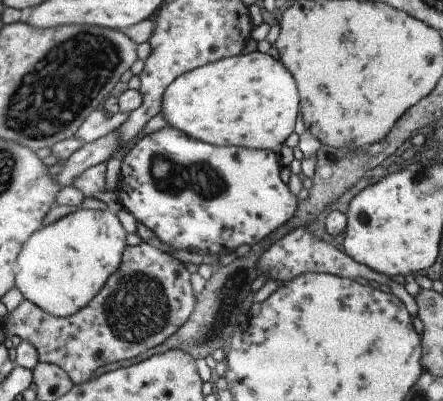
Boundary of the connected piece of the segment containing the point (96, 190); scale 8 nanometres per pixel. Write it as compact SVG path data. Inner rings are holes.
M102 162L91 168L86 168L80 176L74 178L72 186L76 190L80 190L84 197L90 196L91 198L102 201L108 207L108 211L116 214L118 210L122 209L122 206L119 204L114 191L104 190L106 170L106 164L104 163Z

